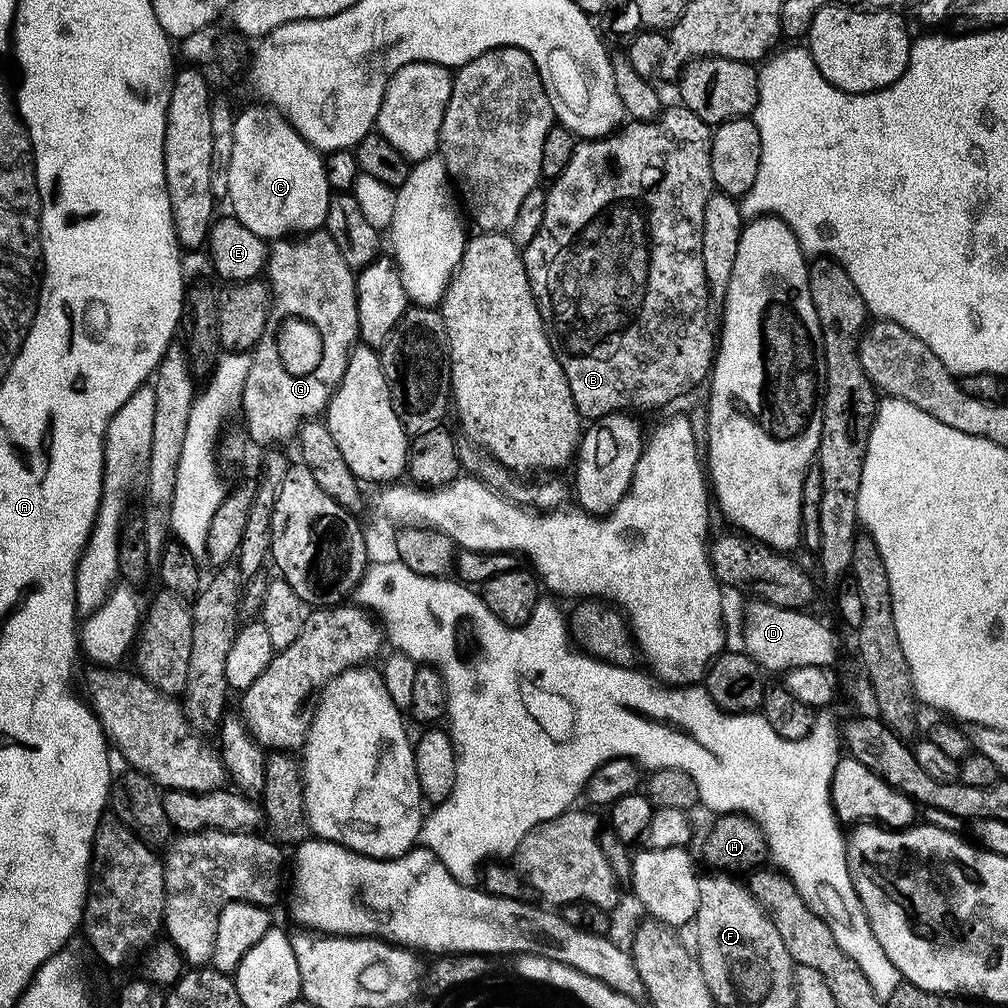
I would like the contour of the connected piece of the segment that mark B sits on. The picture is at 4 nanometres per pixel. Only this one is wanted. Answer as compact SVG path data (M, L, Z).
M665 107L655 120L632 120L610 136L599 140L581 139L566 170L551 181L545 198L545 213L538 232L529 245L522 249L530 290L536 299L544 329L550 346L570 382L570 398L585 421L595 422L604 416L623 413L630 408L660 408L671 400L687 397L693 388L703 385L709 379L714 359L714 332L708 329L708 283L706 266L702 266L702 210L712 196L712 128L698 114L688 108Z

